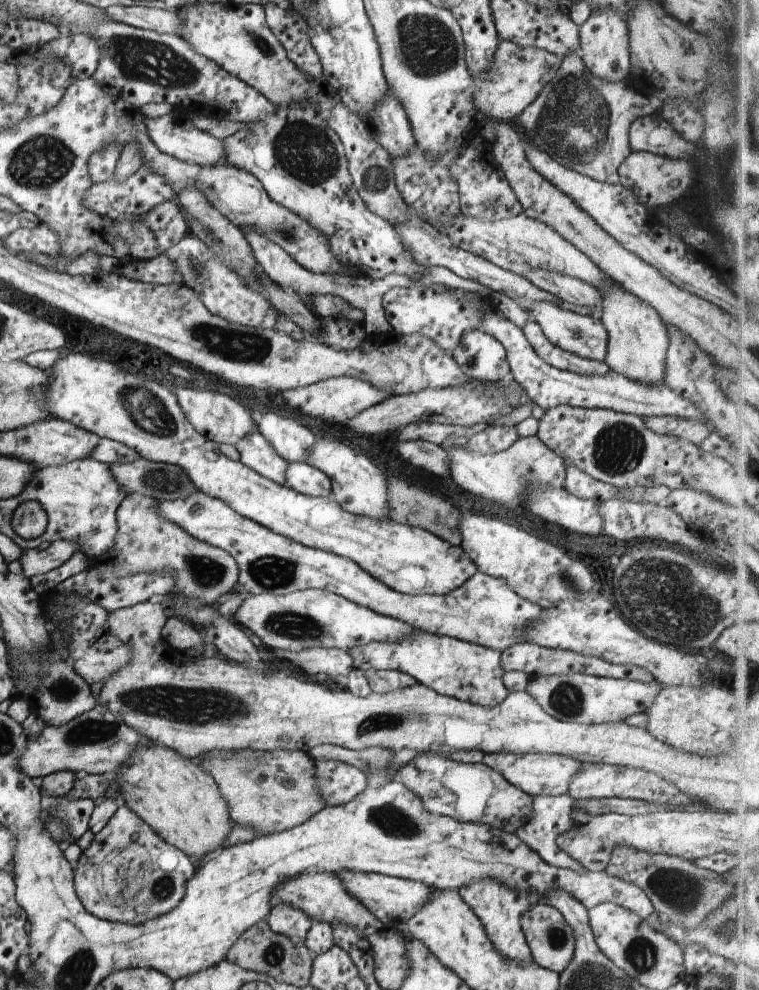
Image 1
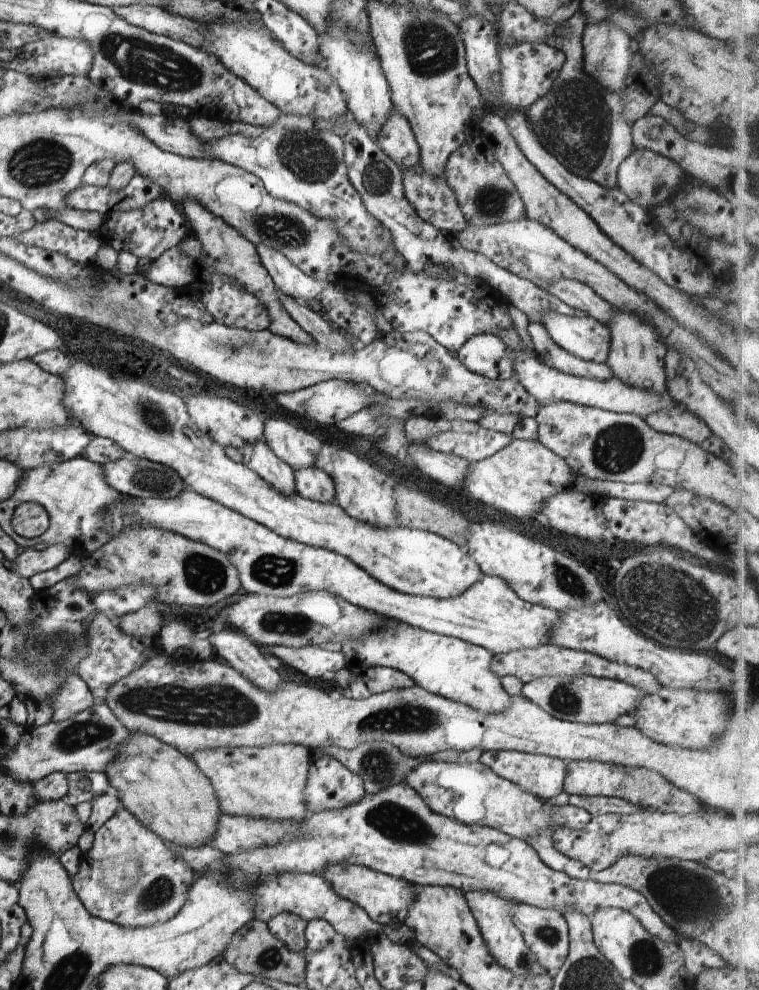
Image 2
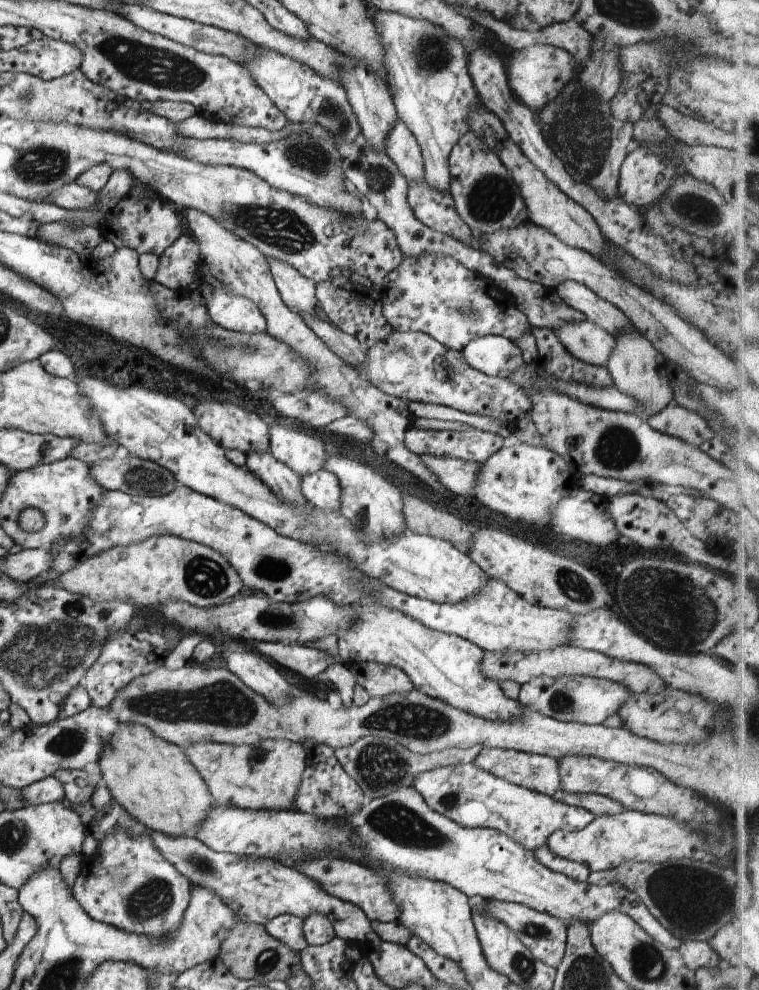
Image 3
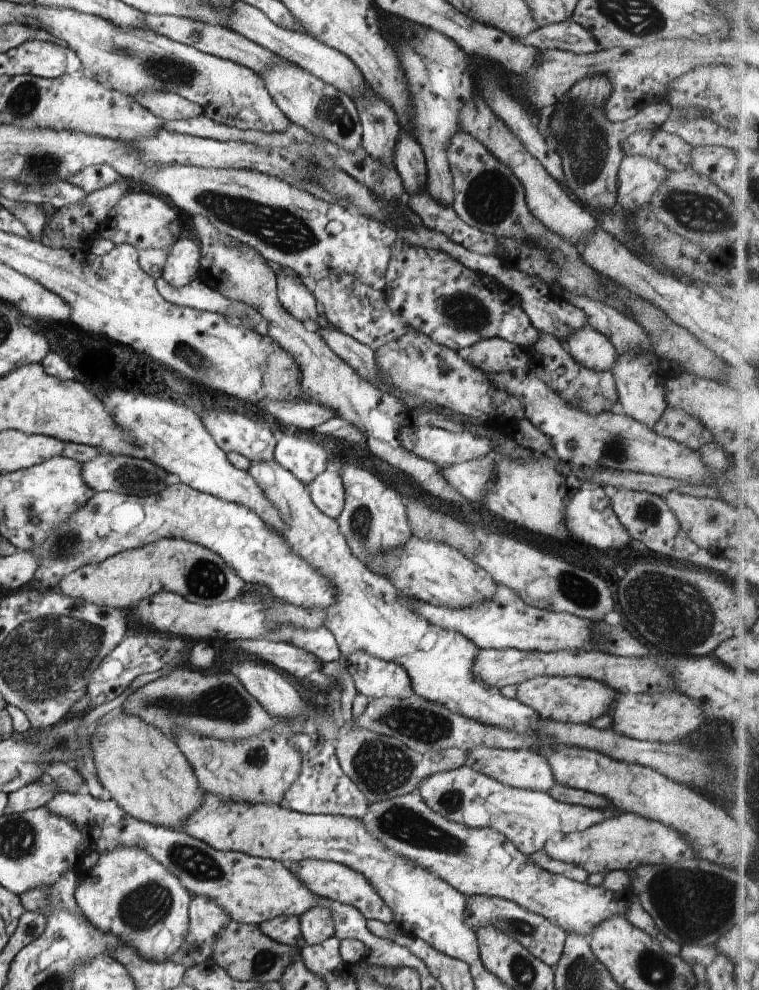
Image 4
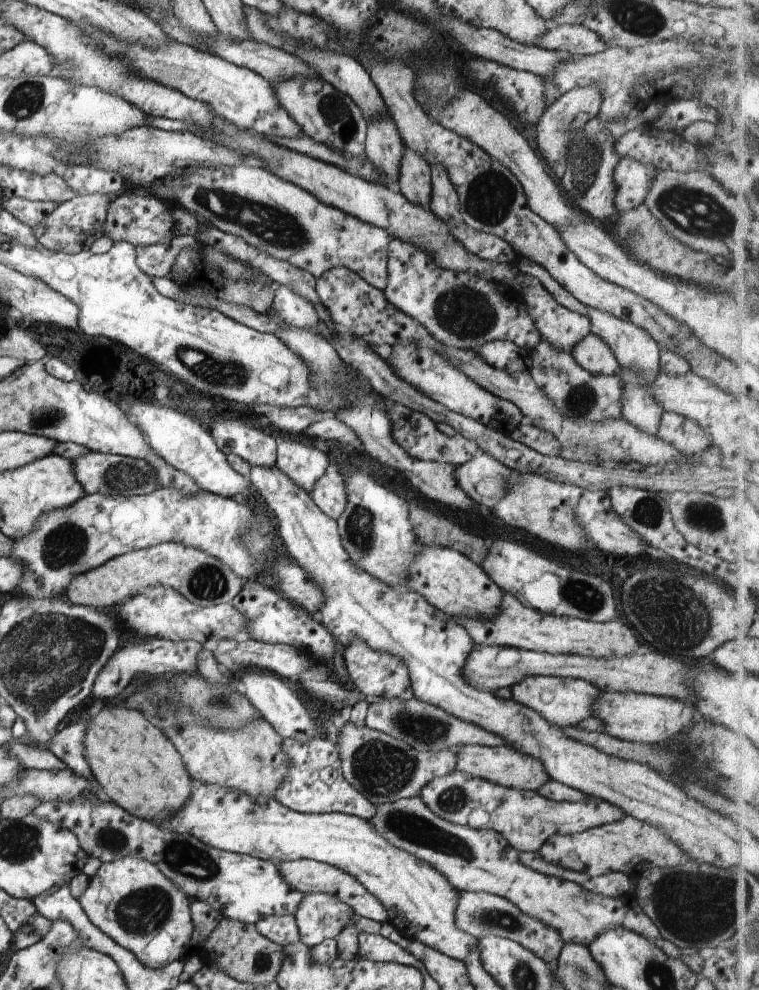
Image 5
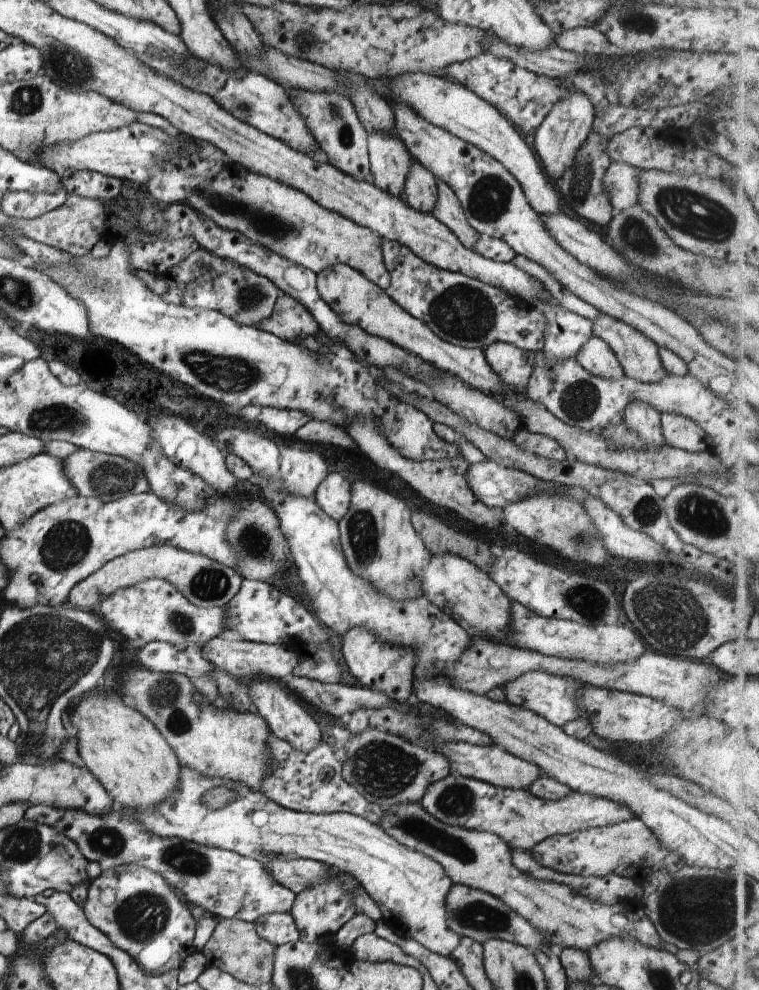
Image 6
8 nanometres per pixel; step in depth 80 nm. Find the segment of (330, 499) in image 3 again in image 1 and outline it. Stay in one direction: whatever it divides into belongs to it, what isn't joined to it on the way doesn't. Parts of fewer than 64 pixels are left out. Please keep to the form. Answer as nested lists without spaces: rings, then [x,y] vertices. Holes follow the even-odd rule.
[[[289,462],[285,468],[285,487],[311,497],[330,497],[327,476],[303,462]]]

